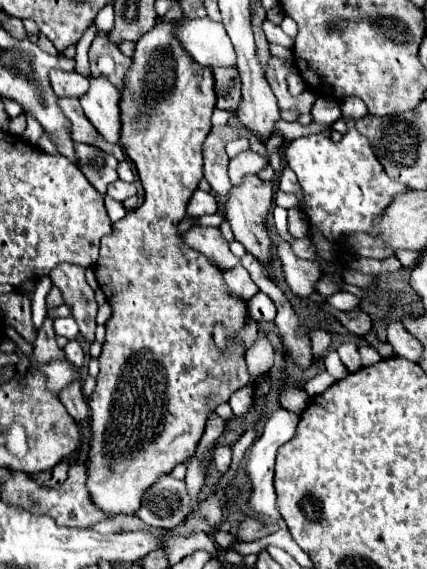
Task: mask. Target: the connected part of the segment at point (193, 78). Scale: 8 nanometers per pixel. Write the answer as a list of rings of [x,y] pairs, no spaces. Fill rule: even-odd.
[[[157,21],[157,25],[139,39],[135,55],[133,55],[133,65],[125,77],[125,89],[121,91],[121,121],[123,121],[123,129],[121,129],[121,147],[125,149],[127,157],[135,163],[141,185],[145,189],[145,201],[139,209],[129,211],[121,221],[113,223],[113,231],[111,235],[101,239],[101,253],[99,253],[99,261],[95,265],[95,277],[99,281],[99,287],[103,289],[109,305],[113,307],[113,317],[107,321],[107,339],[103,343],[103,351],[99,357],[99,377],[97,377],[97,385],[89,397],[89,407],[91,407],[91,429],[93,429],[93,441],[91,441],[91,451],[89,451],[89,463],[87,463],[87,489],[95,491],[97,495],[97,505],[113,515],[131,515],[139,509],[141,505],[141,497],[143,491],[147,487],[151,487],[159,475],[163,473],[171,473],[171,469],[177,463],[185,463],[193,453],[195,447],[199,445],[199,439],[203,435],[203,427],[207,421],[207,415],[211,413],[211,407],[217,407],[219,403],[229,401],[231,393],[235,393],[241,387],[247,387],[253,383],[253,377],[247,371],[245,365],[245,347],[235,347],[235,351],[231,351],[231,355],[223,355],[223,351],[219,351],[219,347],[215,347],[215,339],[211,335],[213,325],[215,323],[223,323],[223,327],[227,327],[227,331],[231,331],[233,325],[243,325],[247,321],[247,303],[235,295],[231,295],[223,273],[219,267],[215,267],[215,263],[211,263],[211,259],[207,259],[205,255],[199,255],[199,251],[187,247],[181,239],[181,235],[177,233],[177,225],[179,221],[187,215],[187,203],[191,199],[191,195],[195,193],[199,181],[203,179],[203,155],[201,155],[201,147],[205,137],[211,131],[211,115],[215,109],[215,81],[211,79],[211,69],[195,63],[191,59],[191,55],[187,55],[187,51],[183,51],[183,45],[175,39],[173,35],[173,27],[175,21]]]

